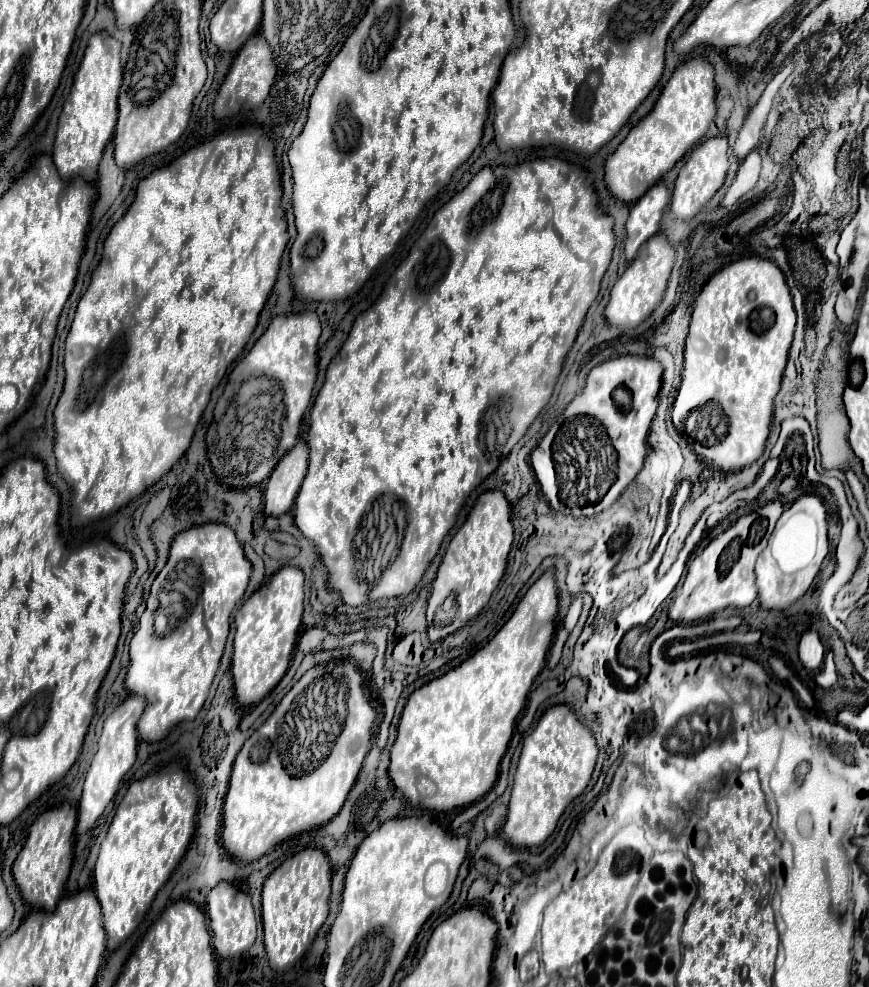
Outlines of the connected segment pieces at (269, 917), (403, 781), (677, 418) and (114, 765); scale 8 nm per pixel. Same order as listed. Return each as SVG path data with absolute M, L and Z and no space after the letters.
M306 848L284 860L264 882L262 888L262 926L268 964L284 970L294 964L314 942L330 912L332 868L320 848Z
M548 568L528 588L510 620L484 648L480 648L458 668L446 672L444 676L428 682L426 686L410 694L400 718L398 738L390 750L392 760L390 778L412 806L448 812L454 808L466 808L492 790L498 778L498 764L506 754L516 718L526 704L534 678L544 668L556 626L558 626L558 586L554 580L554 568Z
M752 256L752 258L744 258L744 260L738 260L734 264L728 264L724 266L722 270L718 270L708 282L706 286L702 288L700 296L696 298L696 304L694 304L694 310L692 310L692 320L690 320L690 332L688 332L688 338L686 338L686 348L684 348L684 370L682 370L682 388L678 390L678 396L674 400L674 406L672 406L672 422L676 426L678 432L682 432L682 426L686 422L686 416L688 412L692 412L694 408L698 406L704 406L706 402L716 402L720 408L706 408L706 442L701 444L691 438L689 441L693 441L693 450L698 460L696 449L708 449L712 448L712 444L708 444L710 436L708 436L708 430L714 432L718 436L718 440L722 440L722 412L724 416L728 418L728 434L726 438L722 440L722 446L718 444L716 446L716 452L714 452L714 466L716 470L722 470L722 472L734 472L734 470L740 470L744 466L750 466L752 462L756 462L764 450L764 444L766 444L766 438L768 438L768 432L770 432L770 422L772 422L772 402L774 402L774 396L778 394L780 390L780 380L782 380L782 372L784 372L784 366L786 366L786 358L788 358L788 350L790 350L790 344L792 344L792 334L794 334L794 324L796 324L796 312L794 312L794 306L792 306L792 296L788 292L788 286L784 282L784 274L780 272L778 266L774 266L774 262L770 260L764 260L764 258L758 258L758 256Z
M132 694L128 696L106 720L102 726L102 734L98 738L98 750L92 758L92 764L88 768L86 780L84 780L84 790L82 790L82 798L80 798L80 806L78 806L78 826L76 832L84 834L88 830L92 830L94 822L102 816L104 808L108 806L108 802L114 798L120 780L124 778L124 774L132 768L134 760L136 760L136 746L138 746L138 734L136 734L136 722L140 720L140 714L144 712L144 698Z

